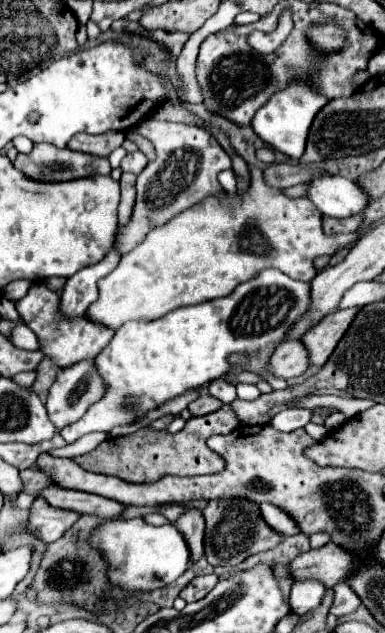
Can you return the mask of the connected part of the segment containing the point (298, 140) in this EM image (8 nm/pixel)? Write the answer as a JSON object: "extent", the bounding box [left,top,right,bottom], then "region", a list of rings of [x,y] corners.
{"extent":[252,81,328,159],"region":[[[296,81],[296,83],[288,85],[288,89],[276,93],[262,109],[258,109],[258,113],[252,119],[252,129],[272,149],[276,149],[292,159],[300,159],[304,153],[310,123],[312,123],[314,115],[320,111],[320,107],[326,103],[328,103],[328,99],[316,95],[308,83]]]}

